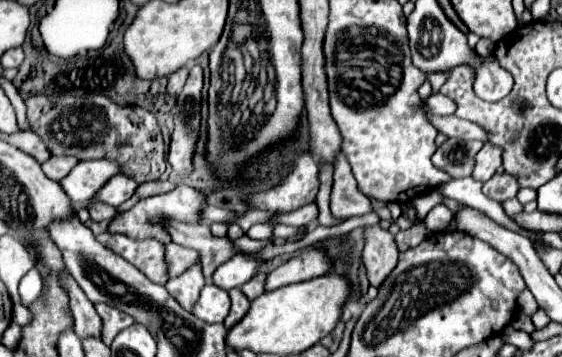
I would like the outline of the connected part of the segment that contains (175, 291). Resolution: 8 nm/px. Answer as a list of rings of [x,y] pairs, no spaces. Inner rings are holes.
[[[192,265],[190,269],[186,269],[182,275],[170,279],[166,283],[168,293],[186,309],[192,311],[202,287],[204,287],[204,275],[202,275],[202,267],[200,265]]]

